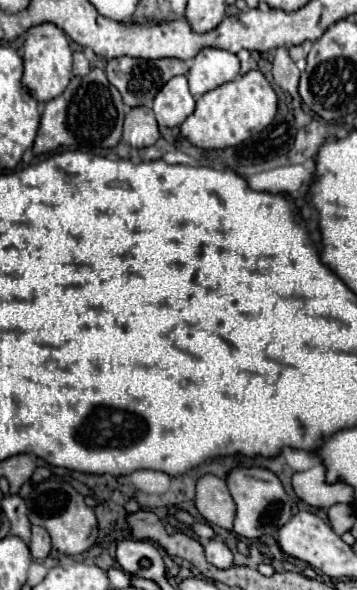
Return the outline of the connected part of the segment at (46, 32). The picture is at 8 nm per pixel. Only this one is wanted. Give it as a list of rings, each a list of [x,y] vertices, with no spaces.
[[[44,22],[44,24],[36,24],[28,28],[26,40],[22,46],[22,58],[24,58],[22,86],[24,90],[30,92],[32,98],[44,104],[60,96],[60,92],[64,92],[64,88],[70,82],[70,74],[72,74],[72,50],[70,50],[66,34],[56,24]]]

